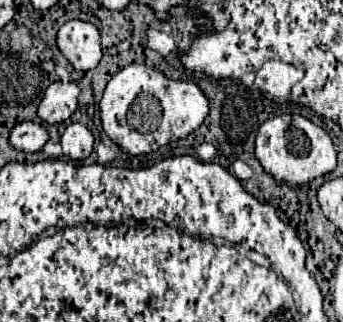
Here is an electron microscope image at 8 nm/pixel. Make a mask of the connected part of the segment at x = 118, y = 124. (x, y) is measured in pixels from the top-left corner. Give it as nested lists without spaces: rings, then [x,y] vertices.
[[[129,65],[115,73],[105,87],[101,107],[103,131],[133,155],[151,153],[169,141],[193,133],[209,115],[209,99],[193,81],[173,81],[147,65]]]

